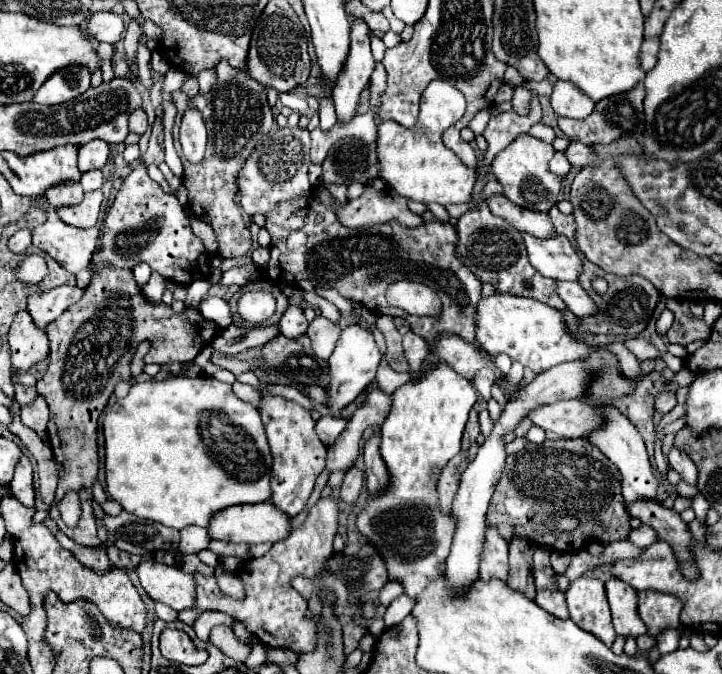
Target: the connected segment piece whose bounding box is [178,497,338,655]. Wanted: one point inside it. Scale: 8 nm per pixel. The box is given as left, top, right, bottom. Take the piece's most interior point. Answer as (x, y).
(272, 609)

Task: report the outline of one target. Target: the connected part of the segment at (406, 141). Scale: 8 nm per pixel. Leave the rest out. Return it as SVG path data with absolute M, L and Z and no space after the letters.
M430 81L420 99L416 125L406 129L396 121L382 121L378 127L378 175L404 199L420 203L466 203L476 183L476 171L468 169L450 149L442 145L442 131L454 125L466 109L466 101L448 81Z

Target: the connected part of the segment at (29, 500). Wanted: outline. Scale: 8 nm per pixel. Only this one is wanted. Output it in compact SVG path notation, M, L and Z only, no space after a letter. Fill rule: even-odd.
M26 455L20 457L16 469L14 469L14 477L10 483L10 491L12 495L22 501L26 507L34 505L34 487L32 487L32 465L28 461Z

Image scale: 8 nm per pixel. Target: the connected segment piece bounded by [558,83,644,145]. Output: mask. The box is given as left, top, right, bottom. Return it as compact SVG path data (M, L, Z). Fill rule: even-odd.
M638 83L634 89L626 93L618 93L614 97L606 97L596 103L594 111L590 117L578 121L578 119L558 119L558 127L566 133L568 139L572 141L582 141L584 145L594 145L594 143L610 143L618 137L634 137L640 141L642 131L644 131L644 109L642 109L642 99L644 99L644 85Z

